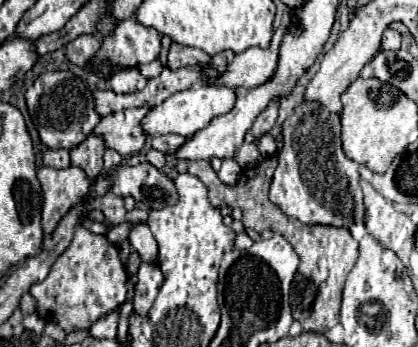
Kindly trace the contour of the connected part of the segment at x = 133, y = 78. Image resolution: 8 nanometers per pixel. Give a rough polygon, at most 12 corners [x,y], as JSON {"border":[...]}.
{"border":[[124,69],[112,75],[114,93],[134,93],[146,87],[140,69]]}

